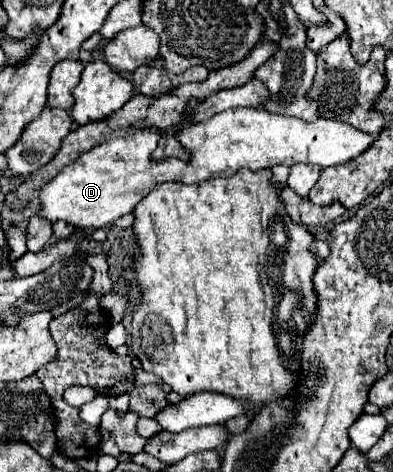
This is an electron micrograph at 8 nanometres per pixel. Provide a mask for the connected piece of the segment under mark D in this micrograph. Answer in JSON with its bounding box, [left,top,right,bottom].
[37,108,375,230]

